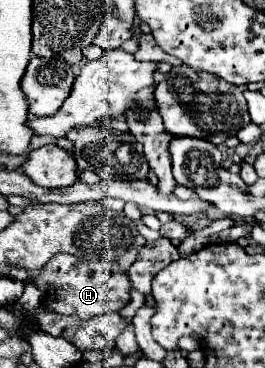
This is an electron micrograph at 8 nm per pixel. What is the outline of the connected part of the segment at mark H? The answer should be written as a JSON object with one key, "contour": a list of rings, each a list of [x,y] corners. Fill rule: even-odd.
{"contour":[[[56,254],[50,262],[44,264],[44,270],[40,270],[40,276],[34,280],[40,294],[40,304],[58,314],[66,316],[78,316],[82,320],[90,320],[94,316],[100,316],[104,312],[118,312],[126,304],[130,304],[130,278],[128,270],[120,270],[116,262],[110,262],[112,274],[104,274],[102,260],[90,260],[88,264],[82,262],[82,258],[74,254]]]}

